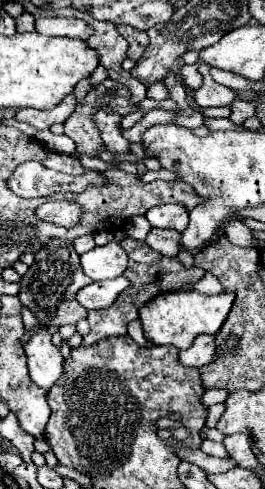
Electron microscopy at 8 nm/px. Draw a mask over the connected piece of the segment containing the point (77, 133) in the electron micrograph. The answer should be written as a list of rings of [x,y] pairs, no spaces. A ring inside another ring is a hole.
[[[100,85],[90,87],[84,101],[78,103],[74,113],[64,121],[64,133],[76,143],[76,153],[98,157],[102,151],[108,151],[108,147],[104,145],[100,133],[94,129],[94,121],[90,117],[94,107],[96,107],[96,99],[102,93],[104,91],[100,89]]]

